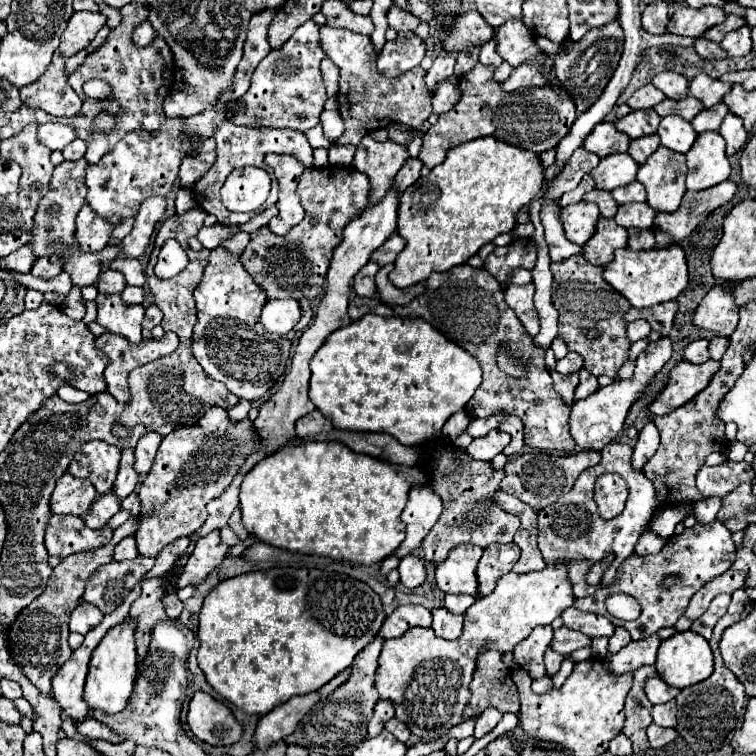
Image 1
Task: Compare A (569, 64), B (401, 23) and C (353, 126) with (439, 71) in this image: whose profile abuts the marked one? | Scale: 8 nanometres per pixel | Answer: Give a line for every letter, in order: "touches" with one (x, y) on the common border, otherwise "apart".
A: apart
B: apart
C: touches (426, 84)

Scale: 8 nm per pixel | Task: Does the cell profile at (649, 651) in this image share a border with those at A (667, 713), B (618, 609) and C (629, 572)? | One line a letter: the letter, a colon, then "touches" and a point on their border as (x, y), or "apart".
A: apart
B: apart
C: touches (644, 638)

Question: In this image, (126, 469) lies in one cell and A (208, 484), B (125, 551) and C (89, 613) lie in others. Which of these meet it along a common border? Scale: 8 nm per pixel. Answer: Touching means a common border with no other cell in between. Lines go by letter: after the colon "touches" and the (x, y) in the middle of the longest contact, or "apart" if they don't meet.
A: touches (137, 485)
B: apart
C: apart

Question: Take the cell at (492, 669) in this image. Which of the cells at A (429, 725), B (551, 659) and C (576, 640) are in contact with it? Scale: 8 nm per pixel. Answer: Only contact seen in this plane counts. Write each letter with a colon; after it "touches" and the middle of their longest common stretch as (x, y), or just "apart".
A: touches (472, 676)
B: apart
C: apart

